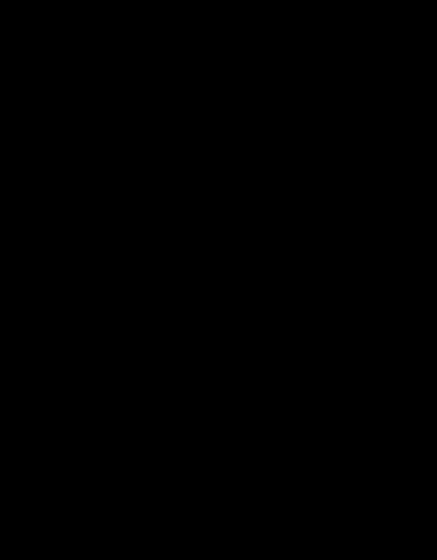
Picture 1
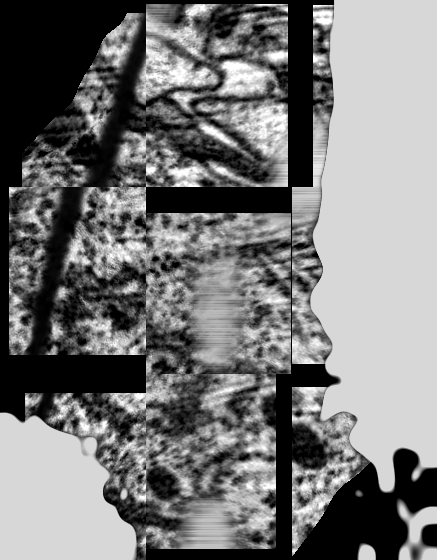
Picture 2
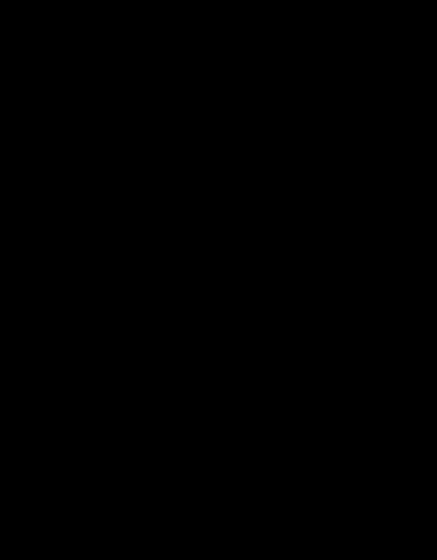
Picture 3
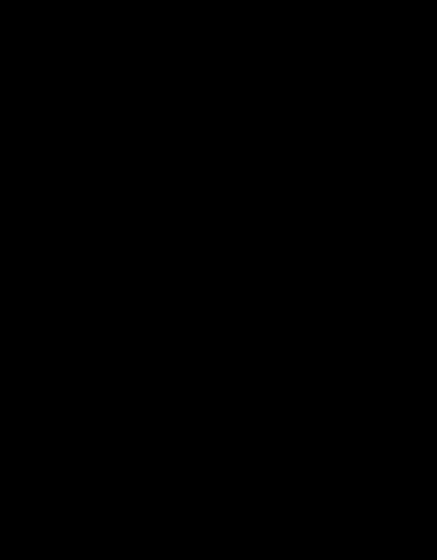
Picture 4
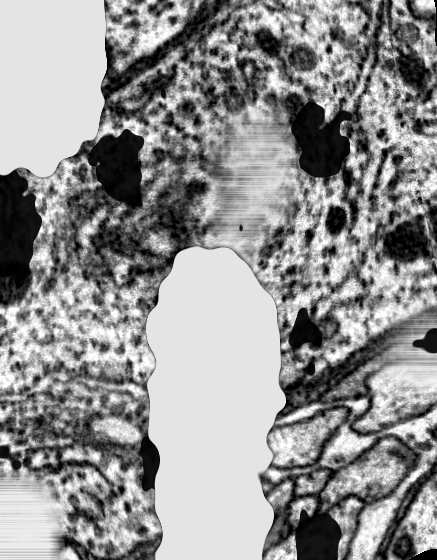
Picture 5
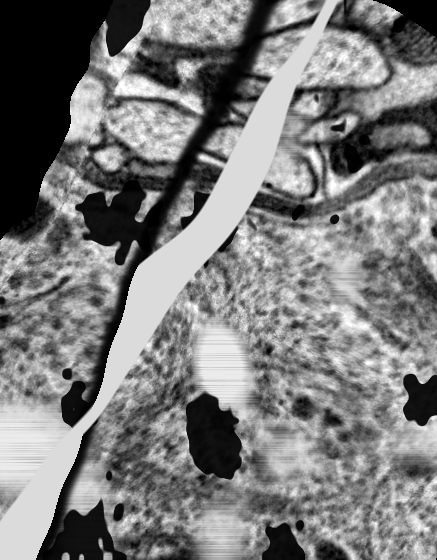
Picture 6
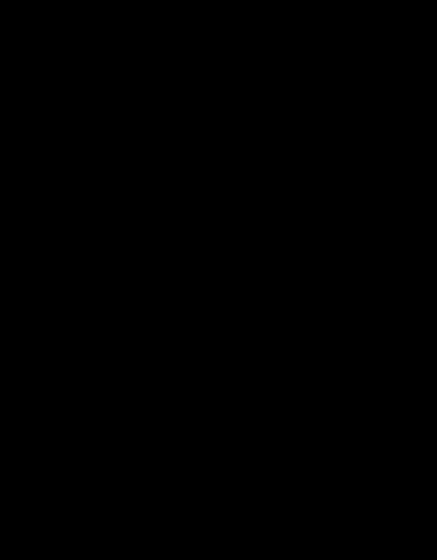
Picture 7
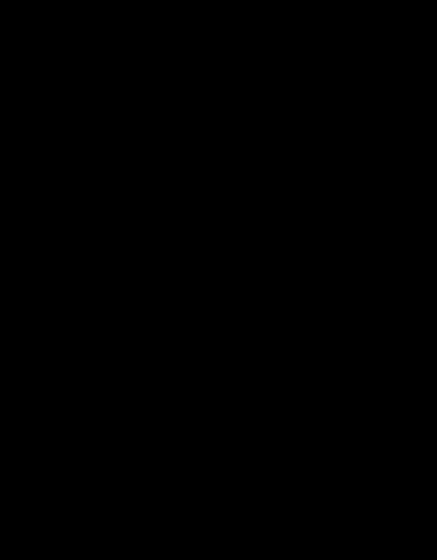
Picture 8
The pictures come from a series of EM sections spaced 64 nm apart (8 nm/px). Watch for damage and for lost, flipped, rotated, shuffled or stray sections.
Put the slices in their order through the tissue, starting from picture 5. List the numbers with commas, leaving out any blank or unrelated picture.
5, 2, 6

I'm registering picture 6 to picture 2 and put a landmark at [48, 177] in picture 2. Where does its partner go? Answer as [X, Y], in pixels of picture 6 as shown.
[34, 269]

